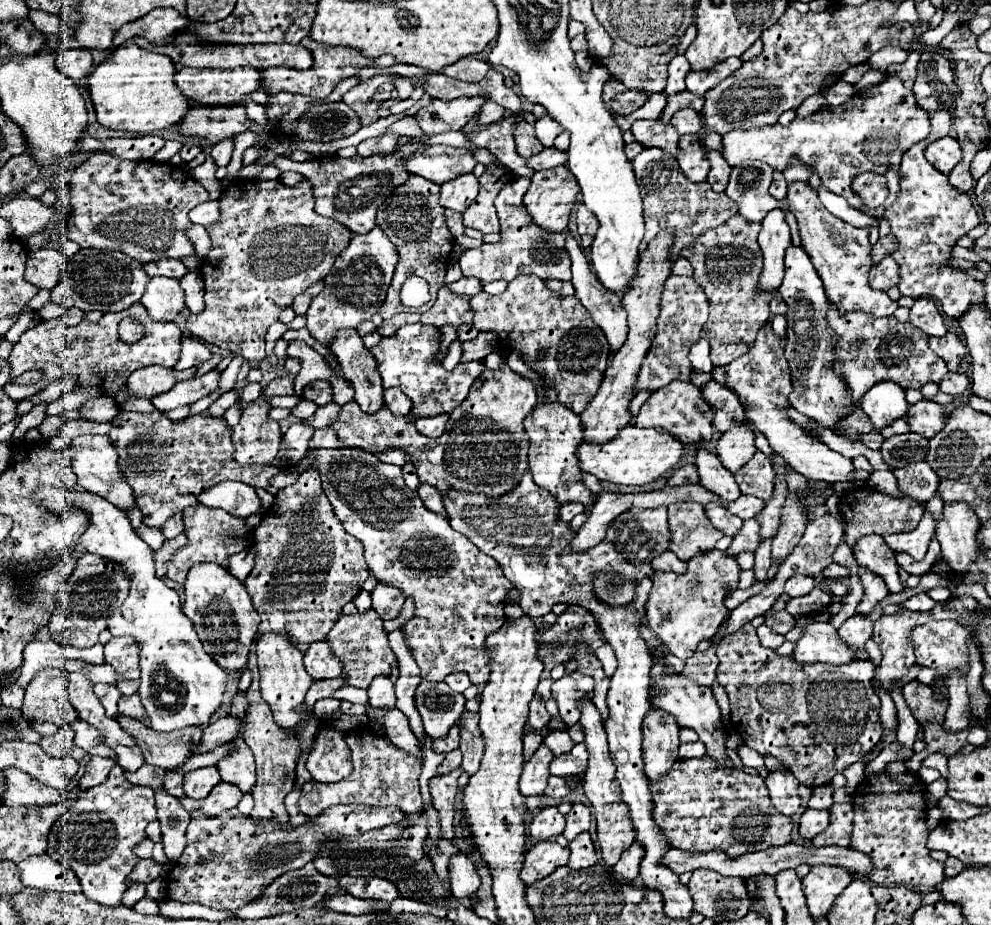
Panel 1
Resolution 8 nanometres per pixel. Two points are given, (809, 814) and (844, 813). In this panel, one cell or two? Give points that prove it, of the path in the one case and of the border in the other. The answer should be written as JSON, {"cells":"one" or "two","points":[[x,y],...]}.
{"cells":"two","points":[[809,842],[813,838],[816,838],[820,833],[822,833],[822,831],[825,831],[828,828],[828,825],[830,824],[830,810]]}

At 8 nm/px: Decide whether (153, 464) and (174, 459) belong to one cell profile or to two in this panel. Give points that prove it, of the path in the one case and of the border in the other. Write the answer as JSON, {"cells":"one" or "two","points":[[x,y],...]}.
{"cells":"one","points":[[163,460]]}

